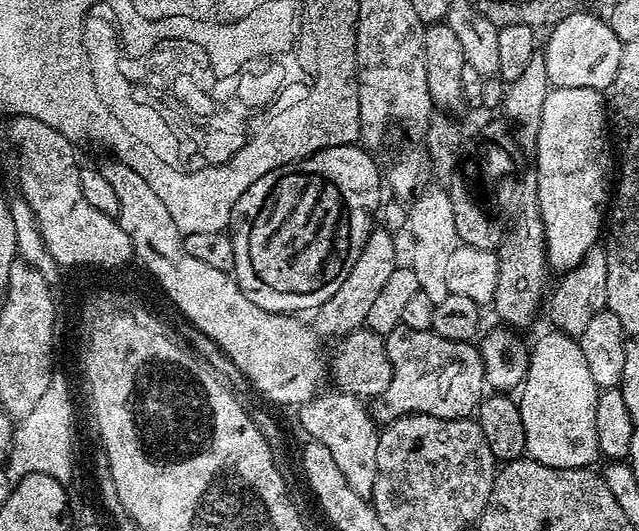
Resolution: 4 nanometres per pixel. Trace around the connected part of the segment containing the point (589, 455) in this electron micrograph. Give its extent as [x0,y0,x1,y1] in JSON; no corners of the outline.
[520,331,600,469]

